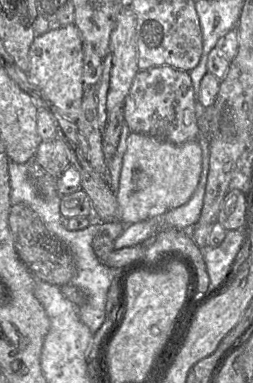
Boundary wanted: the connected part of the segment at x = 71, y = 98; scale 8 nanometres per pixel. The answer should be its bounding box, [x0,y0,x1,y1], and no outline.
[27,24,85,122]

